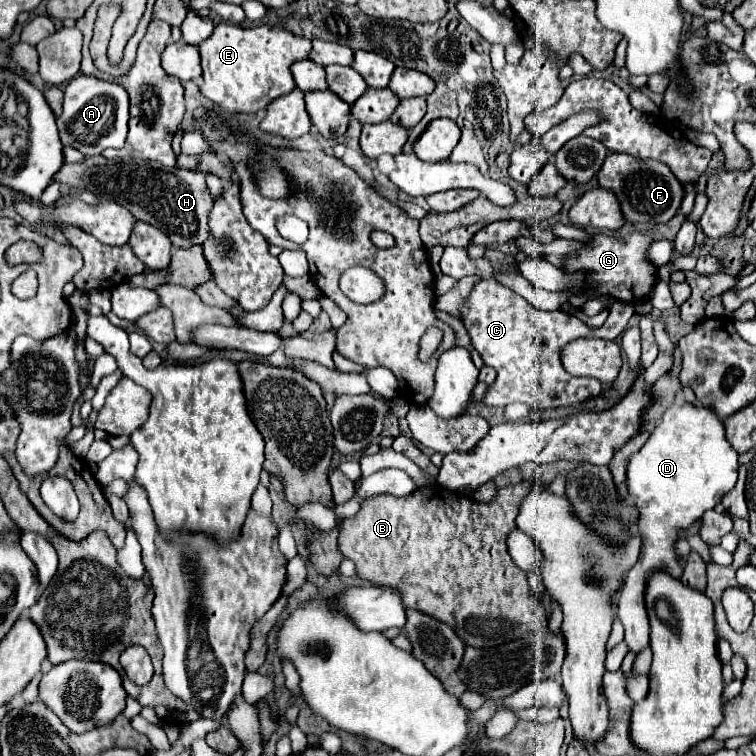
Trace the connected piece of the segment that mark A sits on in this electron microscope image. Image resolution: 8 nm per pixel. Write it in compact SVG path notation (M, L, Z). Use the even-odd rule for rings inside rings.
M76 75L64 87L64 113L56 119L62 145L72 145L82 155L100 155L108 147L122 147L128 133L128 97L126 91L96 77Z

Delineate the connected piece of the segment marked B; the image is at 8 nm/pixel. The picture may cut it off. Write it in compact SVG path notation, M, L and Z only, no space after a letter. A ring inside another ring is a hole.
M530 483L502 487L494 503L476 503L466 495L450 493L440 485L420 487L408 497L380 495L366 499L356 517L344 519L340 529L340 549L352 559L360 579L380 587L394 587L402 593L408 609L422 611L446 625L470 647L496 647L506 641L538 633L548 625L544 605L530 593L526 573L508 555L506 537L516 529L516 515Z

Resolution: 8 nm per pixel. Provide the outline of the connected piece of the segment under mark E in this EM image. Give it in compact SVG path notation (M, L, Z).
M220 23L214 27L214 33L198 45L202 55L202 69L204 69L204 83L200 91L204 97L208 97L210 101L214 101L216 105L220 105L230 113L256 113L260 109L266 109L270 101L296 89L296 83L290 73L290 65L298 59L306 59L310 53L310 45L312 45L310 39L296 37L282 27L262 25L262 27L242 29L236 25Z

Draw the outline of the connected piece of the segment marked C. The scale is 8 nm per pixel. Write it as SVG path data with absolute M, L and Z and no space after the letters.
M446 247L438 265L442 273L448 273L454 279L462 279L466 275L482 277L482 281L474 285L472 293L464 301L462 323L470 335L472 347L480 353L484 363L494 367L498 373L496 381L484 393L482 399L484 405L506 407L508 403L524 403L532 411L556 409L588 401L602 393L602 383L598 379L572 377L570 373L566 373L566 369L562 369L560 363L560 351L568 341L574 341L578 337L602 337L602 339L608 339L608 335L620 337L630 317L636 313L632 305L622 305L620 301L614 301L606 323L600 329L590 329L582 325L582 321L560 309L552 313L534 309L524 297L496 283L492 265L486 259L474 261L468 257L466 249Z

